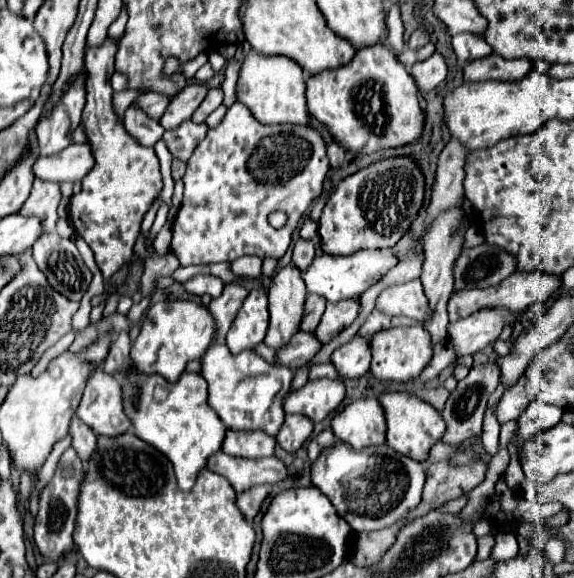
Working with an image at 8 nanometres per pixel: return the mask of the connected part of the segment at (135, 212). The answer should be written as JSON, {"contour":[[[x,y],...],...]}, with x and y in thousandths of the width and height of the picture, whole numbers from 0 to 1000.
{"contour":[[[185,66],[174,80],[153,80],[146,93],[150,183],[143,194],[143,215],[167,273],[167,287],[143,308],[143,332],[125,339],[122,363],[122,384],[160,429],[181,484],[230,446],[233,419],[244,408],[244,388],[282,329],[279,284],[268,256],[244,253],[216,225],[195,190],[199,156],[192,149],[192,131],[199,125],[202,83],[206,66]]]}

